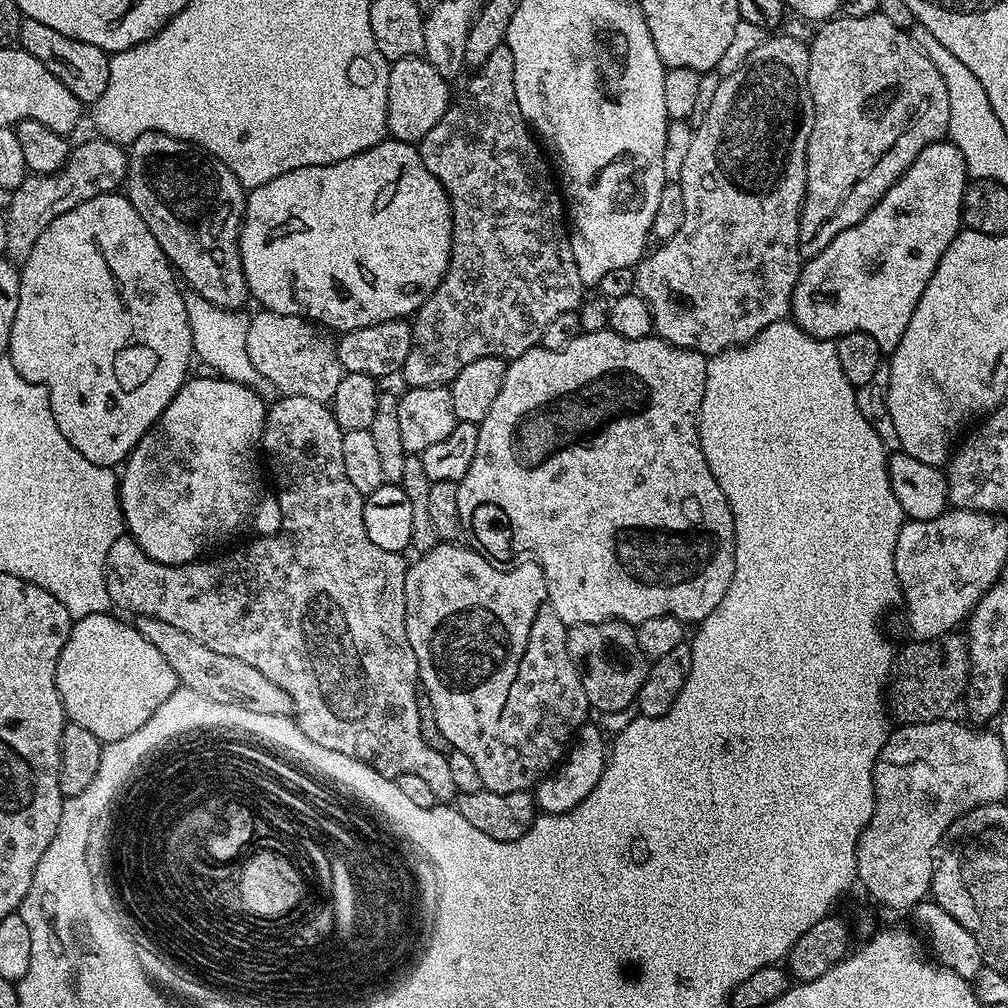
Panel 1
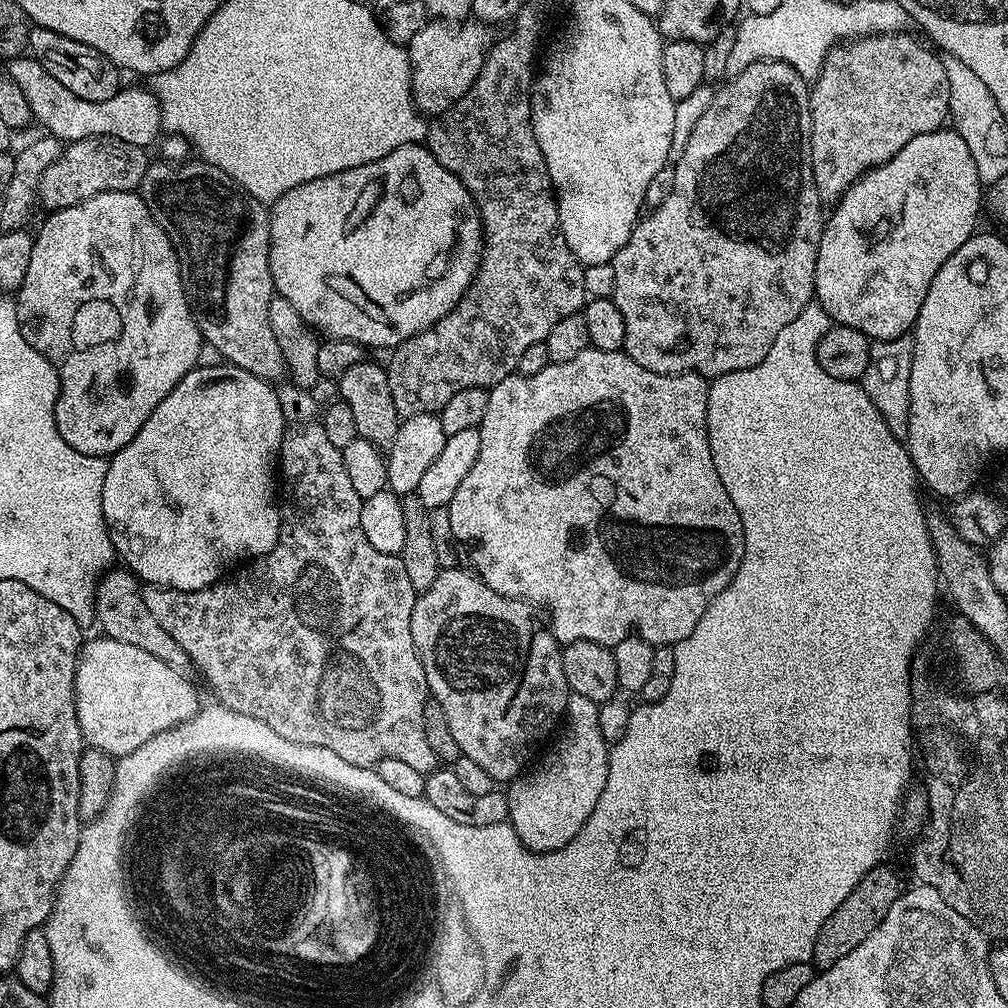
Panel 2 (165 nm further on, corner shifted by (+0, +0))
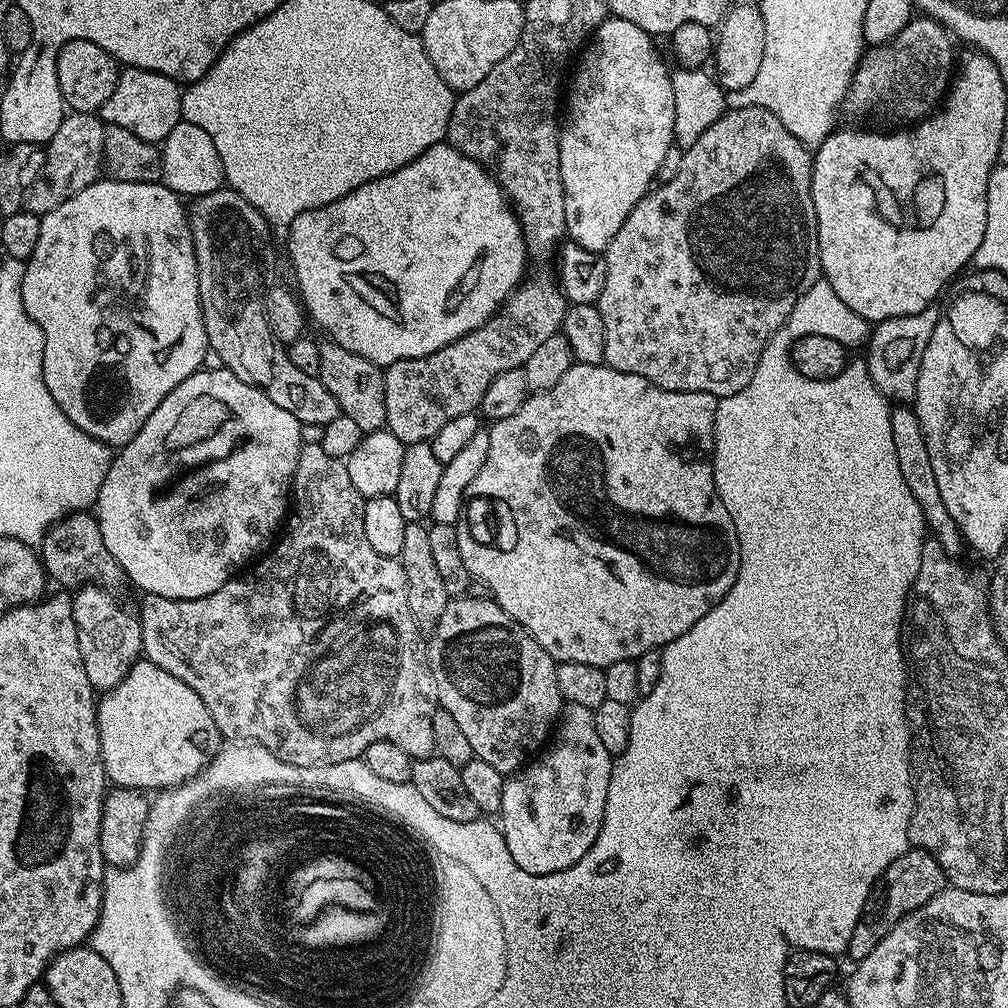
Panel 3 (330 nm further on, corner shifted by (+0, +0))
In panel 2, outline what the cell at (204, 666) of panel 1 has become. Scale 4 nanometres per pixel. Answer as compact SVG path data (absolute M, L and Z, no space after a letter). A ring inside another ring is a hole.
M116 566L104 573L96 585L96 618L95 623L107 639L114 642L126 642L130 646L138 646L138 650L146 650L146 654L154 654L158 662L166 662L166 666L177 668L182 673L187 673L190 668L190 661L182 646L158 626L158 618L146 610L146 602L134 579L131 571ZM124 571L124 572L123 572ZM136 584L137 588L136 588Z

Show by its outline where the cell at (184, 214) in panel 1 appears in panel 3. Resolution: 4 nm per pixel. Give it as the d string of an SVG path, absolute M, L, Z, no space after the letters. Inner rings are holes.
M227 186L205 196L195 197L187 205L187 209L194 238L194 254L198 262L198 294L209 348L219 353L228 371L242 382L254 386L257 392L266 394L266 398L270 398L274 406L282 406L288 416L298 418L301 426L323 426L334 422L334 418L342 414L338 402L334 402L334 394L330 394L330 390L322 386L319 376L306 374L303 370L298 370L294 362L290 362L287 347L276 339L268 321L268 289L273 283L272 267L276 264L276 252L272 249L268 221L257 208L246 202L246 198L242 198L242 194Z

